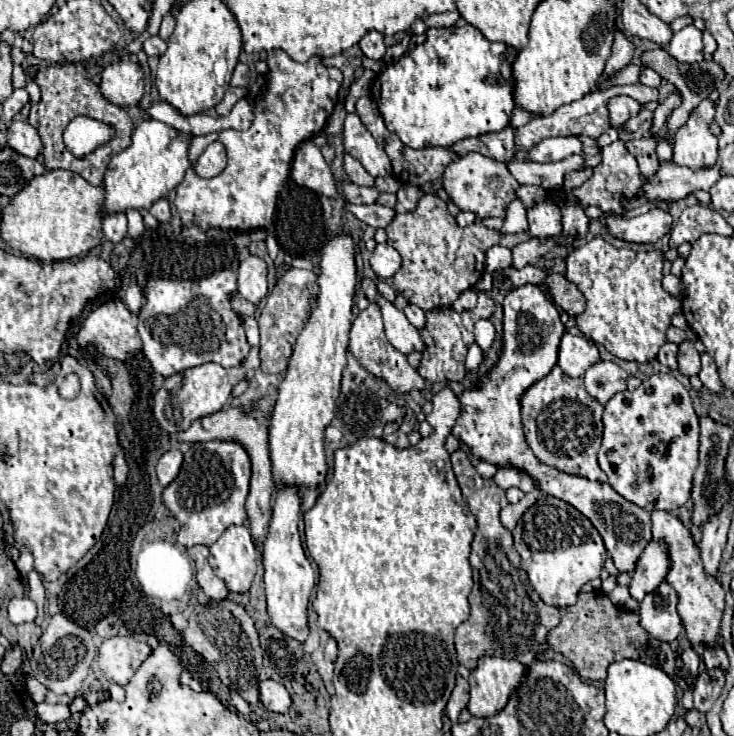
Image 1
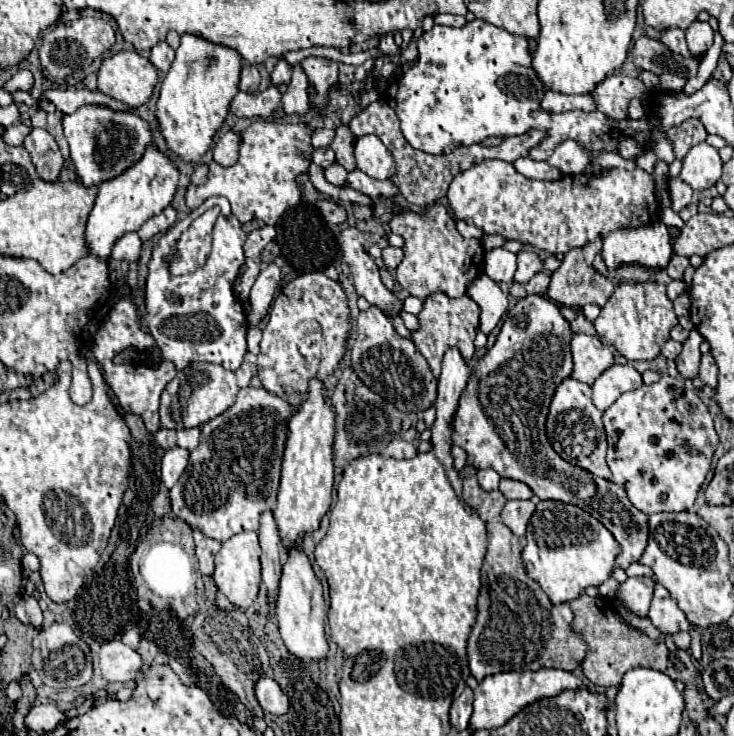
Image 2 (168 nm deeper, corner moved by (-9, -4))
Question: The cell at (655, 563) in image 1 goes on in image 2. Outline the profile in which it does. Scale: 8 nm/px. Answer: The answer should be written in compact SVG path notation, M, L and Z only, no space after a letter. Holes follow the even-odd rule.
M628 578L626 582L620 584L618 596L622 598L622 602L638 616L648 616L648 608L650 608L650 600L652 600L652 592L654 592L654 580L652 578Z

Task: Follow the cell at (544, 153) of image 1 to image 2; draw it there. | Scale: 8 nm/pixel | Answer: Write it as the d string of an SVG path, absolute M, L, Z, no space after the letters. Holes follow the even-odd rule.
M564 140L560 142L552 156L548 158L548 164L554 168L560 168L564 174L582 174L586 164L590 164L590 156L576 140Z

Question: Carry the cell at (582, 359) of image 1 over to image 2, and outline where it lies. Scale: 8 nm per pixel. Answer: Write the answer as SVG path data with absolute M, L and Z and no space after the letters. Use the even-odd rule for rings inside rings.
M574 334L570 346L574 356L572 378L584 384L594 384L594 380L614 364L612 350L596 336Z

